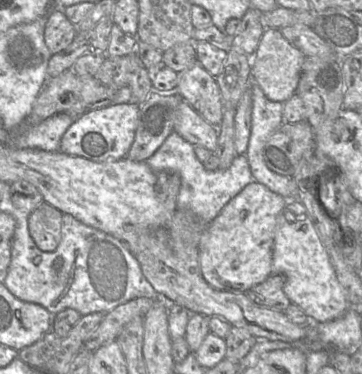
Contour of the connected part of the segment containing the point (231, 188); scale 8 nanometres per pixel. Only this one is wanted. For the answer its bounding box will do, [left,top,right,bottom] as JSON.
[145,132,255,225]

